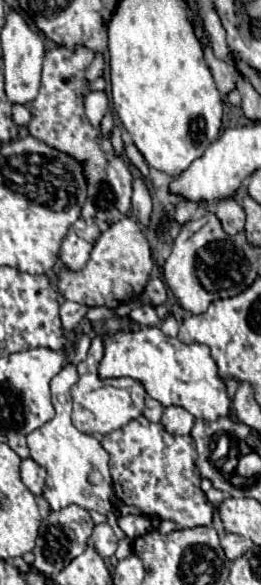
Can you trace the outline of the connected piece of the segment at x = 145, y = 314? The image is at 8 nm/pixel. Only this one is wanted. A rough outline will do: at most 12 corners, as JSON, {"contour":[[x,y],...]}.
{"contour":[[152,305],[132,310],[129,318],[140,326],[156,326],[160,319]]}

